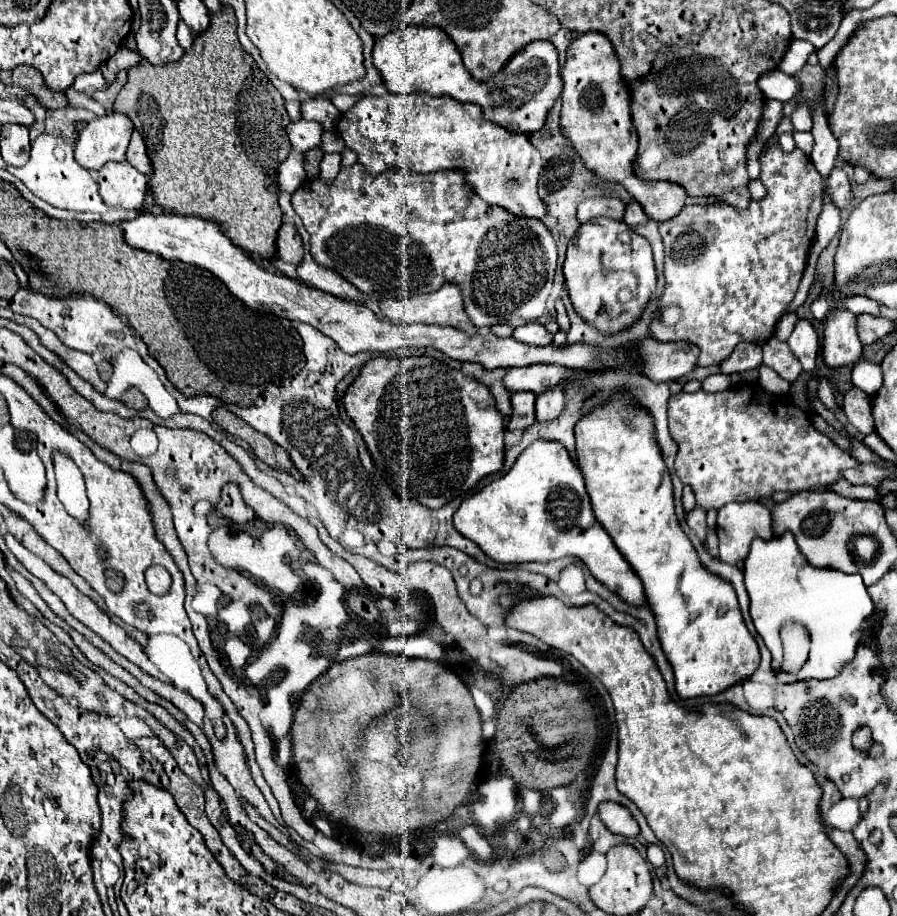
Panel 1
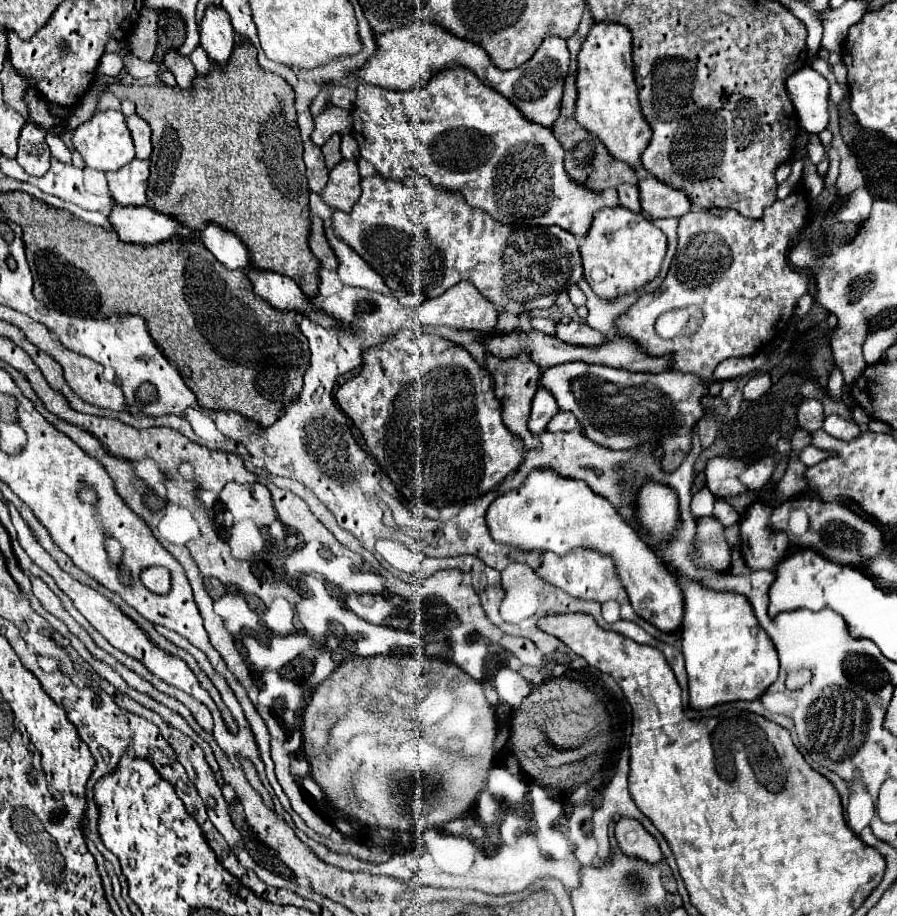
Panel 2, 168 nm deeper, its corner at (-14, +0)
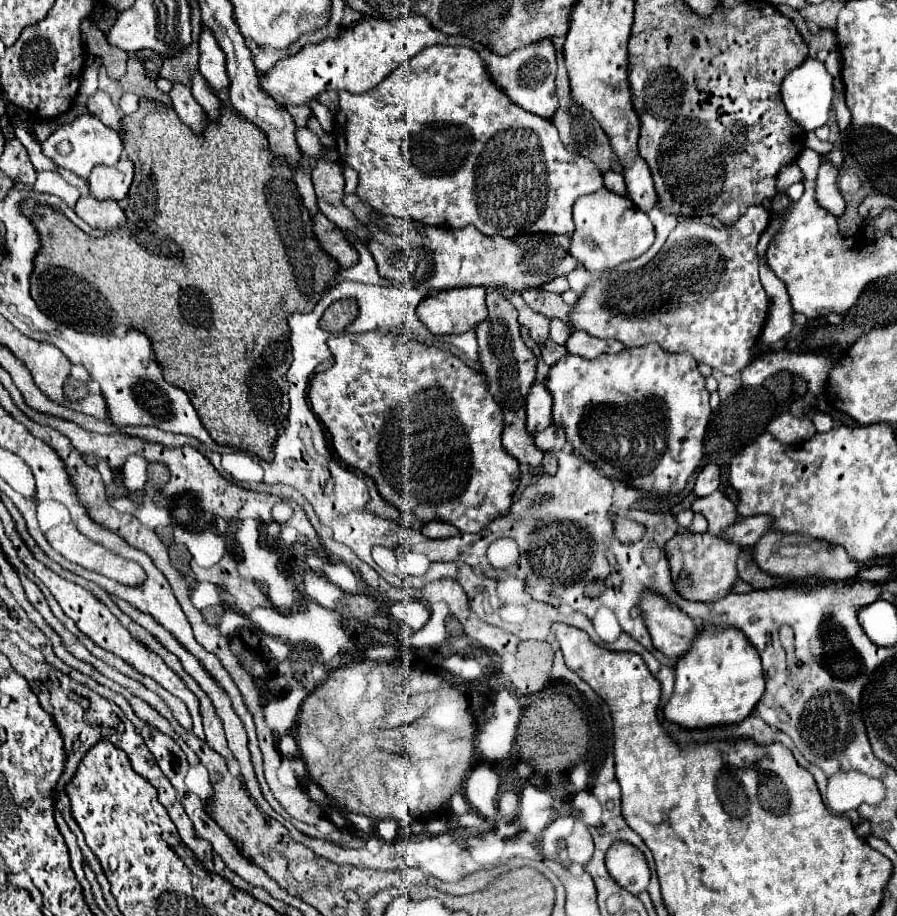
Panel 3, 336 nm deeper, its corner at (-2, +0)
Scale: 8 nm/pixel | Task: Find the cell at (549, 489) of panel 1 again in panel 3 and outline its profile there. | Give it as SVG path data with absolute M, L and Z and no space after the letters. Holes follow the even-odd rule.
M644 593L640 609L652 635L652 643L660 653L680 659L688 647L692 647L692 641L698 635L698 627L674 603L656 593Z

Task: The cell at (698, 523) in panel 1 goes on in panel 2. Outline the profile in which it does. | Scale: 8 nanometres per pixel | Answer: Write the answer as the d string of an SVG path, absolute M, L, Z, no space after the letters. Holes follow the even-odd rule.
M716 517L698 519L698 549L700 561L716 571L726 571L730 567L730 545L724 537L724 525Z

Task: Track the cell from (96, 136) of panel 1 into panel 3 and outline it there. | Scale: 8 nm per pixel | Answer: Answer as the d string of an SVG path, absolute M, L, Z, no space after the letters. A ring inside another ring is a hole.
M80 115L76 121L60 125L44 143L42 143L42 153L52 159L58 167L68 169L76 173L78 177L88 177L90 171L96 165L114 165L120 159L122 153L122 141L120 135L106 127L98 117L94 115Z

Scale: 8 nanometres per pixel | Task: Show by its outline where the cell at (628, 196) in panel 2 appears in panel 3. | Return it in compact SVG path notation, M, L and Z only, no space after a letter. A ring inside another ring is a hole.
M606 171L604 173L604 185L618 193L618 195L626 195L626 185L624 185L624 177L620 173L614 173L614 171Z

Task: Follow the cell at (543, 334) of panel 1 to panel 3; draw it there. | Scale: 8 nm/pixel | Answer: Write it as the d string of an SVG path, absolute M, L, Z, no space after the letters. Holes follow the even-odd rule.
M576 331L570 335L570 339L566 341L566 349L568 353L586 357L586 359L596 359L602 353L622 353L626 351L626 347L614 339L596 339L590 337L584 331Z

